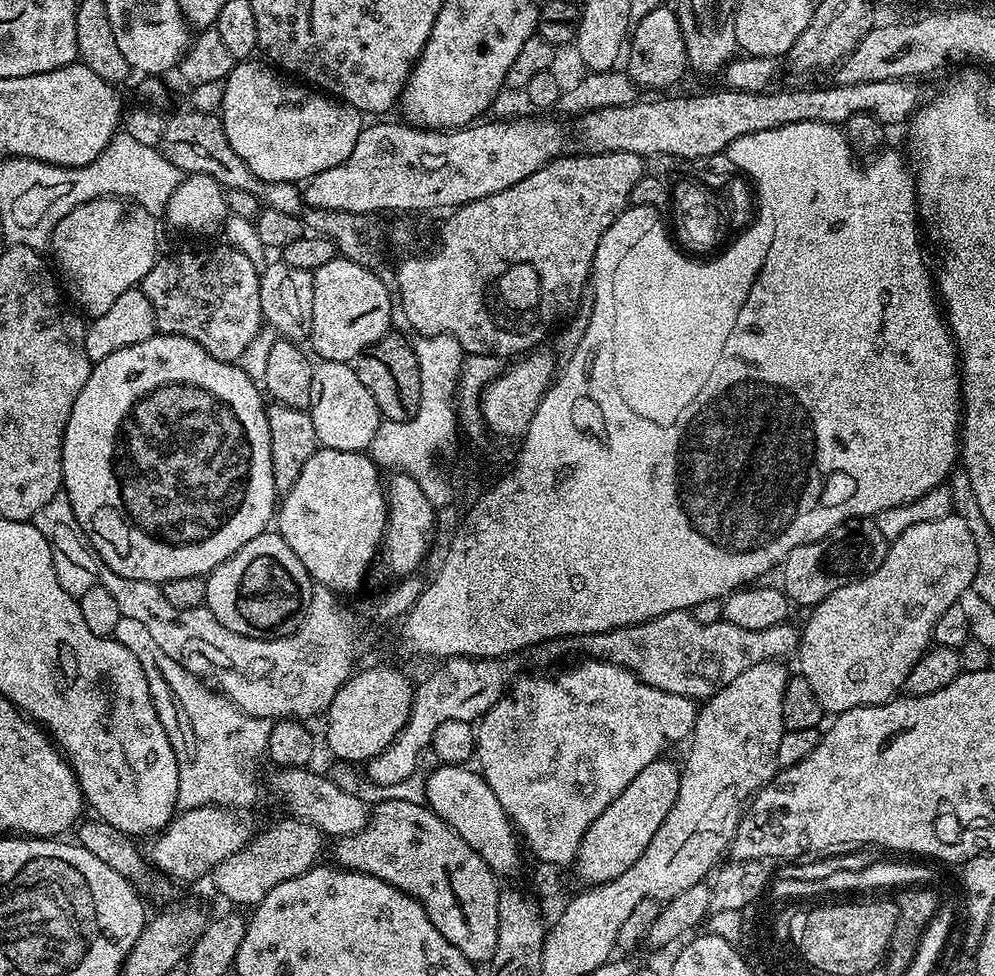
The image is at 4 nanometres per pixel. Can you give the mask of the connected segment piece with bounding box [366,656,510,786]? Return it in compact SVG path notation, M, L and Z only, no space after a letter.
M454 656L437 664L440 665L421 684L415 685L406 726L402 726L386 750L367 761L368 776L373 780L373 785L401 784L403 780L417 775L420 752L429 751L436 727L451 720L479 721L490 710L490 706L494 706L494 702L503 698L510 680L507 670L500 665L503 663L496 658Z

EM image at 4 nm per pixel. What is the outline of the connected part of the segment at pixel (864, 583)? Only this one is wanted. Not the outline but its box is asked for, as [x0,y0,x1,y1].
[799,514,978,714]

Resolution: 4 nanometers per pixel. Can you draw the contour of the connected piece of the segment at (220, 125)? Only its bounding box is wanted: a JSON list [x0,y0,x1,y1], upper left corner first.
[162,110,301,214]

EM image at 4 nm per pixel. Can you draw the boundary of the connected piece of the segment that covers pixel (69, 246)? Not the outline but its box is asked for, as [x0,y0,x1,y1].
[50,196,158,318]

